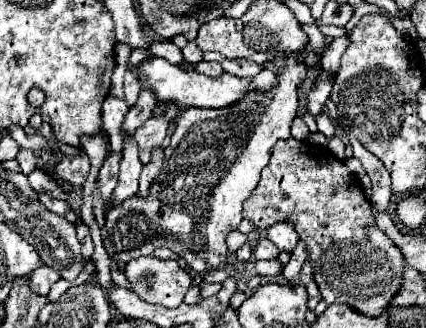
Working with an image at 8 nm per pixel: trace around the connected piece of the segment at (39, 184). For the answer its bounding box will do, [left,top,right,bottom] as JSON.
[27,168,69,200]

